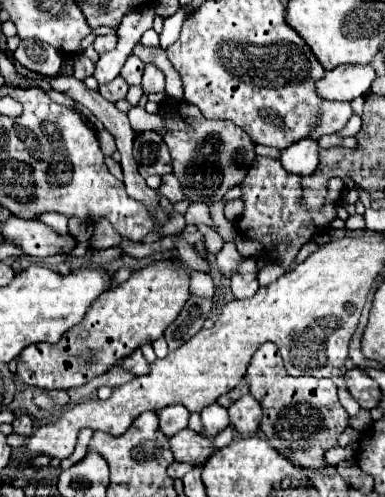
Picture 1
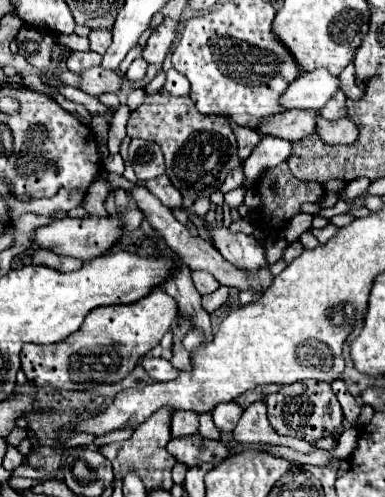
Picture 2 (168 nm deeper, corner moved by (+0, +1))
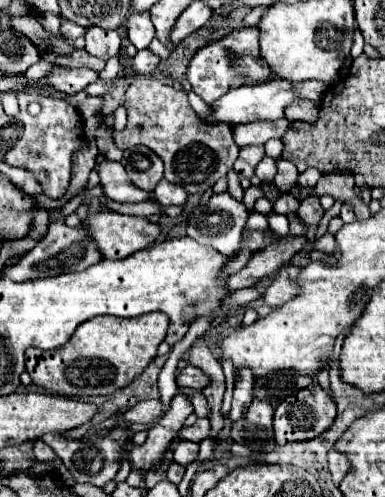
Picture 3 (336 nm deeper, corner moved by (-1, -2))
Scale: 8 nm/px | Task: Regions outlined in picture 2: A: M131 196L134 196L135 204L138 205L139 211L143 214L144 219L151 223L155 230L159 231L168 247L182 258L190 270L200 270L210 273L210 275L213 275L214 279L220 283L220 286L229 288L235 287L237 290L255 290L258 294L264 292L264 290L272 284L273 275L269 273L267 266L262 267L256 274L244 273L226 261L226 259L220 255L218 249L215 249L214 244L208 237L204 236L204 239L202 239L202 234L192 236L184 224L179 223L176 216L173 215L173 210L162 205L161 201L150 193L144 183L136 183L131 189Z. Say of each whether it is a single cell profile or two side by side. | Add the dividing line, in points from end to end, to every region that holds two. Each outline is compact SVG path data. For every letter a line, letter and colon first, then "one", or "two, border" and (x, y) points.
A: one

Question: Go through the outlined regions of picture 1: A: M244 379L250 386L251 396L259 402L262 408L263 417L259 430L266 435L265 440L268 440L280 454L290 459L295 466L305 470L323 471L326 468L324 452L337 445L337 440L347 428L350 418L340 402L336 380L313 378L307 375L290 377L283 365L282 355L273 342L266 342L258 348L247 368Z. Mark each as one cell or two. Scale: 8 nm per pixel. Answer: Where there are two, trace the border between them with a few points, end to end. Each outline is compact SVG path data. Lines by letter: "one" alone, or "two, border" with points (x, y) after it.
A: one

